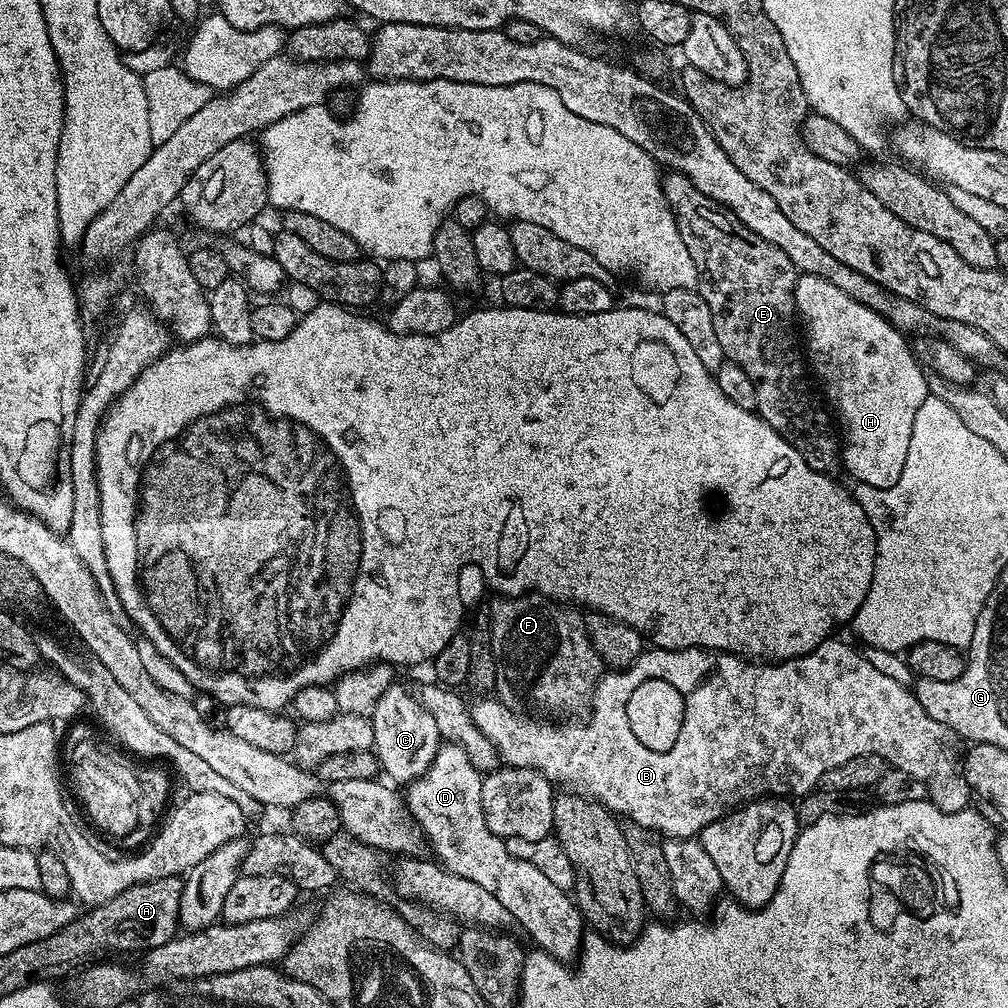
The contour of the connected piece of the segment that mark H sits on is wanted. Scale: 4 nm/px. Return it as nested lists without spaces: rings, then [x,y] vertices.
[[[800,274],[796,277],[796,289],[794,290],[794,302],[796,303],[796,315],[798,317],[799,323],[802,325],[802,340],[803,343],[806,345],[806,360],[807,363],[810,365],[811,371],[814,373],[815,379],[818,381],[820,379],[819,387],[822,389],[824,387],[823,395],[826,397],[828,395],[827,403],[831,405],[831,407],[834,409],[836,407],[835,415],[838,417],[840,415],[840,420],[842,423],[844,423],[844,432],[842,428],[842,468],[843,471],[846,473],[849,472],[850,475],[853,476],[853,481],[855,481],[856,484],[865,484],[866,486],[874,486],[875,488],[889,488],[890,486],[894,486],[894,482],[898,482],[898,478],[902,478],[902,470],[906,466],[906,454],[910,454],[910,434],[914,434],[914,417],[918,415],[918,406],[922,406],[922,402],[924,399],[927,398],[928,395],[930,395],[928,391],[928,376],[926,375],[925,369],[922,367],[919,360],[917,360],[916,355],[912,353],[912,345],[909,343],[909,341],[906,339],[905,333],[901,332],[900,329],[895,328],[891,324],[889,320],[886,319],[885,316],[880,316],[875,312],[874,310],[870,310],[865,304],[862,302],[858,302],[854,298],[850,298],[850,294],[846,294],[846,290],[838,290],[838,286],[834,286],[834,282],[830,282],[826,278],[822,278],[821,276],[810,276],[807,274]]]

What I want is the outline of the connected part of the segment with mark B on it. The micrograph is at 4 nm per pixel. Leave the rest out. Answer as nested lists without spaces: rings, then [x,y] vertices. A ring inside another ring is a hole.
[[[829,638],[823,640],[819,646],[814,649],[810,654],[805,656],[799,656],[793,660],[781,660],[779,662],[757,662],[754,660],[747,659],[743,656],[734,656],[731,654],[717,654],[711,650],[705,650],[702,648],[683,648],[682,650],[666,650],[665,648],[657,648],[655,646],[649,647],[647,650],[640,655],[637,660],[629,668],[622,668],[619,670],[608,670],[601,675],[600,679],[596,682],[596,691],[591,693],[590,701],[592,700],[592,717],[589,718],[585,724],[551,724],[548,720],[535,720],[532,716],[519,716],[515,707],[509,706],[499,698],[480,698],[475,705],[471,705],[470,711],[472,713],[472,721],[478,726],[478,730],[482,730],[482,734],[486,734],[486,738],[490,738],[490,742],[496,748],[496,754],[500,757],[501,761],[509,768],[533,768],[535,772],[541,772],[547,780],[551,780],[553,785],[556,786],[567,786],[569,789],[575,790],[582,796],[589,796],[592,800],[597,800],[599,804],[604,804],[611,810],[617,817],[623,818],[625,821],[637,824],[638,826],[646,826],[650,830],[659,832],[661,836],[665,838],[671,838],[674,840],[690,840],[699,837],[700,832],[706,826],[710,826],[710,822],[720,820],[722,817],[728,815],[728,813],[734,811],[745,804],[751,804],[753,800],[759,800],[761,798],[799,798],[801,796],[807,796],[809,792],[813,791],[819,785],[821,778],[826,775],[830,770],[834,770],[842,762],[850,762],[850,758],[855,758],[859,755],[874,754],[878,755],[885,765],[902,770],[902,774],[911,774],[913,778],[918,778],[918,782],[922,782],[928,788],[928,799],[933,801],[939,801],[939,804],[943,804],[946,809],[960,808],[961,805],[965,805],[970,800],[970,789],[966,778],[964,777],[964,765],[962,763],[962,745],[961,737],[957,736],[956,731],[950,726],[946,726],[942,722],[937,722],[936,719],[930,718],[930,714],[926,714],[926,710],[922,710],[917,693],[909,690],[907,687],[900,685],[898,682],[894,682],[893,678],[889,678],[887,675],[882,674],[877,667],[872,666],[867,660],[865,653],[859,648],[851,648],[848,644],[843,644],[842,641],[836,640],[837,638]]]

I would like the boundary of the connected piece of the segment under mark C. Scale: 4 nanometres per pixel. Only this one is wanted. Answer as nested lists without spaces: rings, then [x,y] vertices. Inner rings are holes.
[[[399,682],[389,684],[370,719],[374,726],[374,751],[380,763],[380,771],[385,777],[389,776],[387,779],[393,785],[407,786],[422,774],[426,774],[426,770],[430,770],[438,750],[442,747],[442,737],[438,722],[434,722],[434,714],[421,706],[413,693],[411,696]]]

